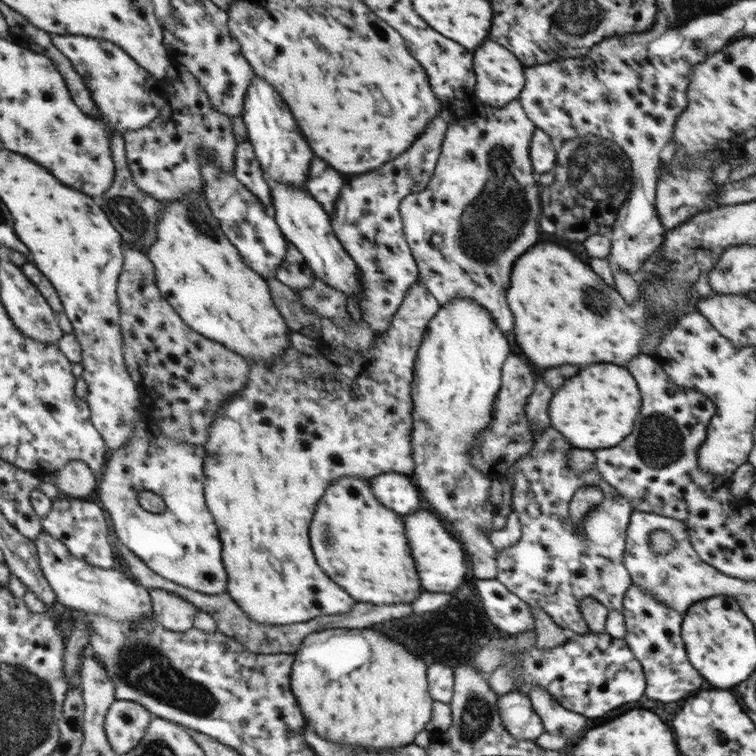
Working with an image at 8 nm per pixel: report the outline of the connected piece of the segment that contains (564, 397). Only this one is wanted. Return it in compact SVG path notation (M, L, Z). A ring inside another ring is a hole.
M592 364L570 378L550 400L550 426L564 434L576 449L612 449L634 428L641 413L642 395L626 367Z

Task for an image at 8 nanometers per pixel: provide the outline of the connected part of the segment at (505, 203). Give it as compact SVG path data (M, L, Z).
M519 100L512 101L510 104L502 108L494 108L488 105L474 107L474 103L463 108L454 108L449 112L447 118L447 132L443 139L442 156L435 166L435 172L432 173L430 184L426 185L424 190L409 194L402 200L402 219L403 231L406 235L407 242L410 244L411 253L415 257L415 261L419 263L420 283L422 283L435 297L441 305L448 305L454 300L470 299L480 303L495 319L495 323L499 329L509 337L513 334L514 318L507 303L506 291L510 286L510 274L516 258L524 254L530 246L534 246L538 242L538 218L541 218L540 205L542 200L538 200L538 182L536 176L532 172L531 162L531 142L534 140L535 130L537 127L531 121L528 114L523 109L523 105Z

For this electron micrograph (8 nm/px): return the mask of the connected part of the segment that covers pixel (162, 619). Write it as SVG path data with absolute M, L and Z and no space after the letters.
M160 588L151 589L155 604L155 620L166 628L166 633L179 634L195 628L201 608L176 593Z

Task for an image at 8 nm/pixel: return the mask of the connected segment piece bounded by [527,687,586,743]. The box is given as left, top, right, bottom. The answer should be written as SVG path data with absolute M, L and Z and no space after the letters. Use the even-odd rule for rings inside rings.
M532 687L527 694L546 727L546 732L564 735L568 743L586 728L586 716L563 707L546 689Z

